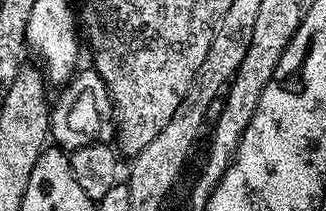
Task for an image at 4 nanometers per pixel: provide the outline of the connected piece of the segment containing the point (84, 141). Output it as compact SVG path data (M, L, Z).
M92 67L78 68L68 81L64 82L61 95L52 102L49 111L49 136L56 148L72 151L105 143L114 136L115 118L113 100L107 91L107 83Z

